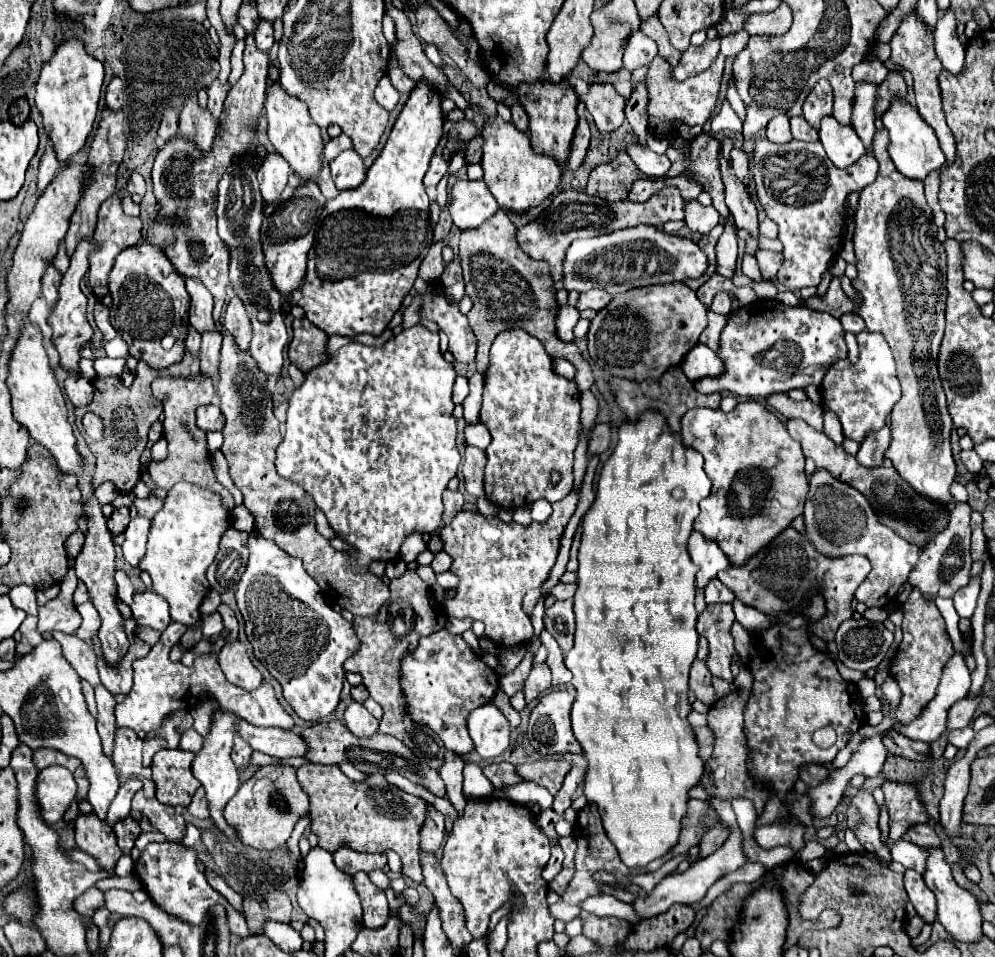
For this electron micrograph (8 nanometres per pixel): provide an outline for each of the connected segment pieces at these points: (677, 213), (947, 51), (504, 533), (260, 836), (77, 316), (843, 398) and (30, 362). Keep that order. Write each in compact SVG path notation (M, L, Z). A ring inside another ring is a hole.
M665 187L663 191L649 197L649 201L633 203L629 199L609 203L601 201L599 197L591 197L579 191L561 191L553 201L551 207L541 211L539 217L523 227L517 229L517 243L521 249L533 257L535 261L545 261L549 265L553 281L561 281L561 261L565 257L567 247L581 237L595 237L601 233L611 233L625 227L637 225L663 225L667 221L683 221L683 197L677 187Z
M949 7L945 11L945 15L937 21L933 39L935 39L937 59L941 61L943 69L947 69L951 73L959 73L963 67L963 59L965 59L965 47L959 43L955 29L957 29L955 11Z
M573 489L565 499L553 503L553 513L545 523L531 523L531 525L517 525L515 521L503 523L499 517L485 517L475 511L459 511L455 519L449 525L443 525L439 535L443 539L443 551L451 555L453 565L451 571L459 575L459 585L455 597L445 601L445 609L453 617L471 617L485 625L485 637L497 643L499 647L515 647L515 645L527 645L533 637L533 625L529 615L521 609L521 601L525 593L533 587L541 587L549 571L555 565L557 549L559 549L559 537L563 529L567 527L571 515L575 513L579 503L579 489Z
M283 763L259 767L259 771L241 785L237 797L233 797L225 807L225 819L237 829L239 839L249 847L265 851L285 845L295 823L305 815L309 815L309 795L301 789L301 783L297 781L297 769ZM273 791L281 791L283 809L279 809L279 805L271 801Z
M87 237L85 241L79 241L79 245L77 245L77 249L75 249L75 253L73 253L73 257L71 257L71 265L69 265L69 269L67 269L67 273L63 275L63 279L61 279L61 287L59 287L59 301L57 301L57 305L55 305L55 309L51 311L51 315L49 315L49 325L51 325L51 329L53 329L53 343L55 343L55 347L57 347L57 351L59 351L59 357L61 357L61 367L65 369L65 371L79 371L79 349L81 349L81 345L83 343L87 343L89 339L91 339L91 335L93 335L93 329L91 329L91 325L87 323L87 317L85 317L85 307L87 307L87 297L83 295L83 291L81 291L81 279L85 277L85 273L89 271L89 255L93 253L93 251L97 251L99 249L99 245L97 245L97 241L93 239L93 237Z
M861 331L857 333L859 343L859 361L851 363L849 359L837 361L829 373L825 373L819 391L821 391L821 405L833 413L837 413L845 439L851 441L865 441L871 431L879 431L885 425L893 405L901 397L901 387L895 373L895 361L891 349L881 333Z
M25 319L25 325L21 327L21 337L17 339L17 345L13 347L13 353L9 359L7 387L9 387L11 397L13 397L15 419L27 427L29 435L39 445L47 447L53 453L53 457L63 473L73 473L79 477L83 473L83 463L81 463L81 457L75 449L73 429L67 423L67 409L65 409L63 391L57 383L53 369L49 367L47 351L43 347L43 333L35 323L31 323L27 319Z

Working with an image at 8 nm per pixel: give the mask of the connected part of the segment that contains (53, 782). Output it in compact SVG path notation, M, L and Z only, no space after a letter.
M53 765L39 771L35 783L35 799L39 805L41 819L47 825L53 825L59 819L63 819L65 811L75 799L75 793L77 793L77 783L69 769Z

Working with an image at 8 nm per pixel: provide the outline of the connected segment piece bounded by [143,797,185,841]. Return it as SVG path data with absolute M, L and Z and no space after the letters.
M155 797L147 799L147 807L143 811L151 825L161 831L169 841L179 841L185 837L185 821L181 815L175 813L171 805L159 803Z

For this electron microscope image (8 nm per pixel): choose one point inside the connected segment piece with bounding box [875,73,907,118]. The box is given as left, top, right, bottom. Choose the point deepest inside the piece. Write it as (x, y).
(894, 85)

